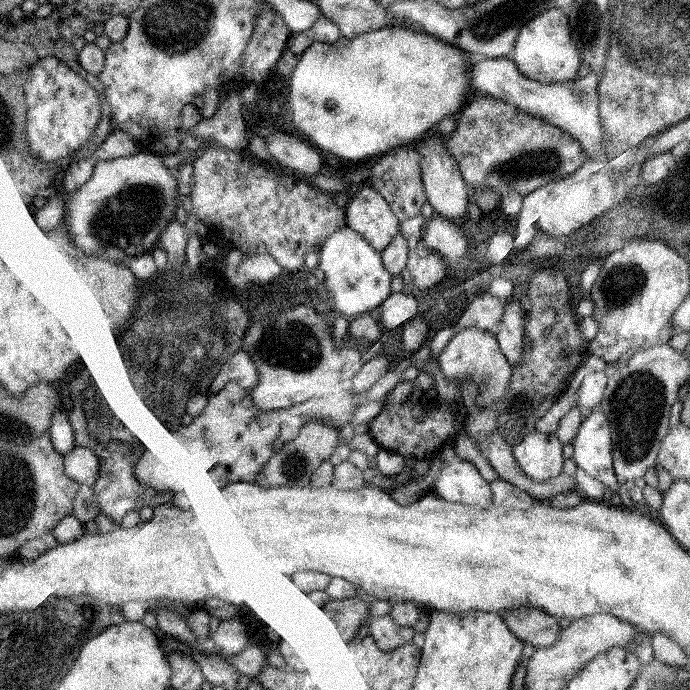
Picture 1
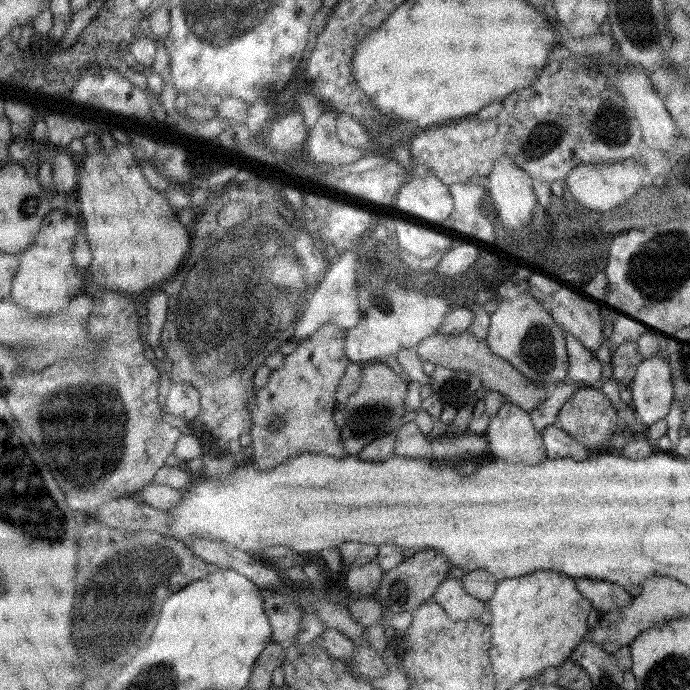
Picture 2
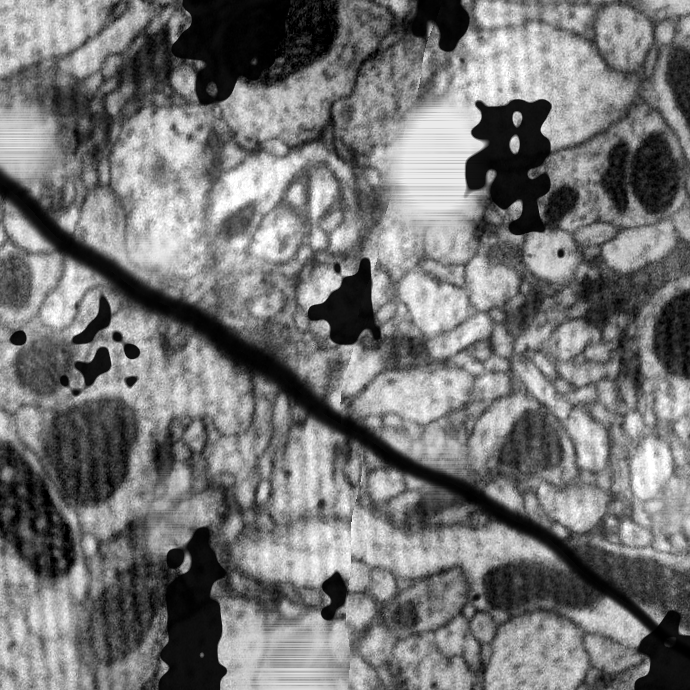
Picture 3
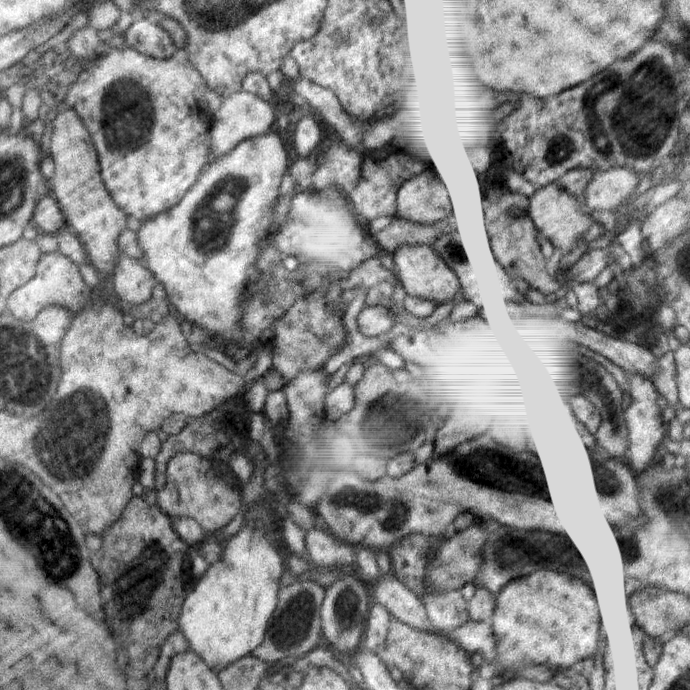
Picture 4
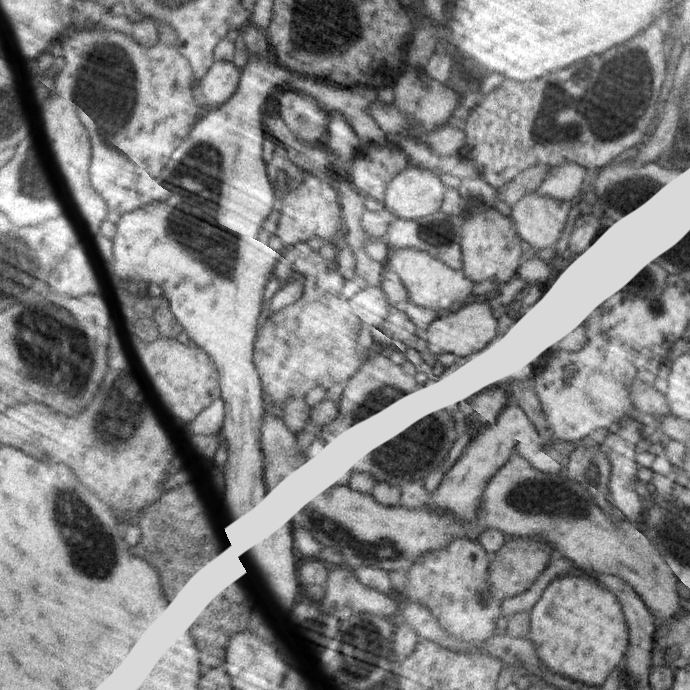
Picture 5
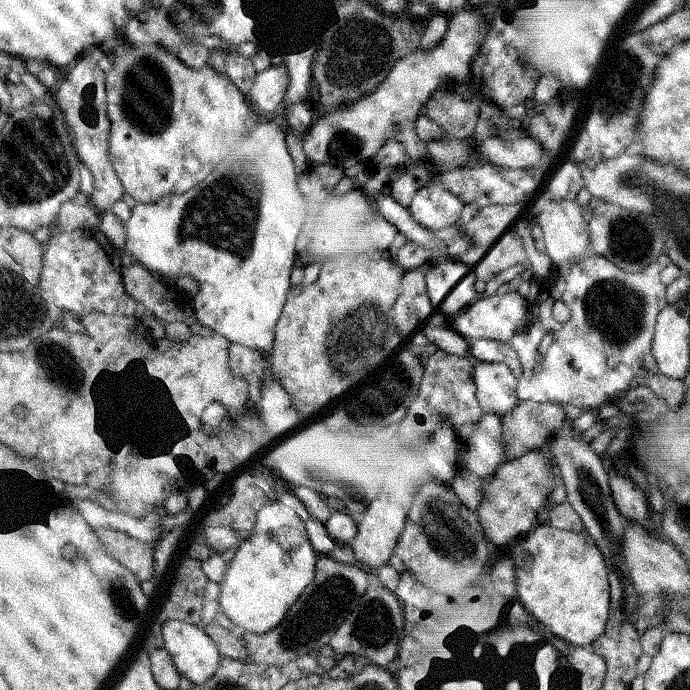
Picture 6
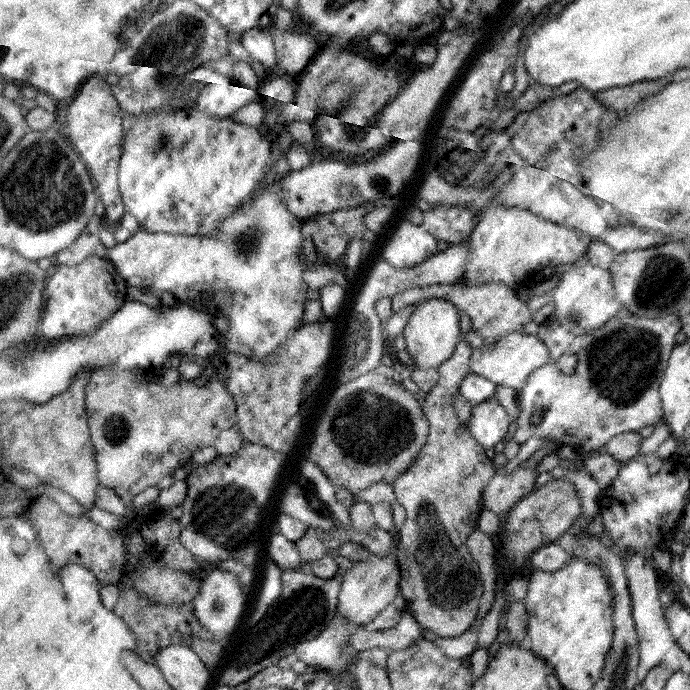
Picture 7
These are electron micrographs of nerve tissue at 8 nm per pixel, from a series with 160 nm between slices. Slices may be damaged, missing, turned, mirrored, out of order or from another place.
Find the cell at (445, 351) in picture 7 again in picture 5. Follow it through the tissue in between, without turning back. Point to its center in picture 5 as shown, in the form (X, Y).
(430, 283)

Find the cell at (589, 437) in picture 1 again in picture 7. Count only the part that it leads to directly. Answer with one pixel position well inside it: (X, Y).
(682, 389)

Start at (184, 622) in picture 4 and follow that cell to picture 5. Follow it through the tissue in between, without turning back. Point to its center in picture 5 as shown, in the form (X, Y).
(213, 243)

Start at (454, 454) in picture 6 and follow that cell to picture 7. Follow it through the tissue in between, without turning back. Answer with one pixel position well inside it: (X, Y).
(369, 590)

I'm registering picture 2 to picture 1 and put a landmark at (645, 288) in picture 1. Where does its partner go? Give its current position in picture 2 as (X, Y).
(678, 258)

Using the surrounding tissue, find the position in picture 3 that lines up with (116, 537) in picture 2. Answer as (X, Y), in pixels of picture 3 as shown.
(110, 562)

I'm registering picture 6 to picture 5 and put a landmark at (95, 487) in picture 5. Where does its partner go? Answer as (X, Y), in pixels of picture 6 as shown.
(108, 522)

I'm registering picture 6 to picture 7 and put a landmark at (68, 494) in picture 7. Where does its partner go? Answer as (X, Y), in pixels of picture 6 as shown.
(103, 497)

